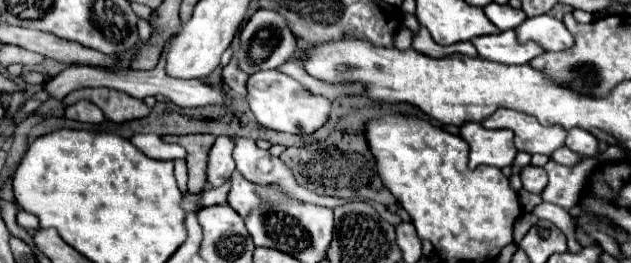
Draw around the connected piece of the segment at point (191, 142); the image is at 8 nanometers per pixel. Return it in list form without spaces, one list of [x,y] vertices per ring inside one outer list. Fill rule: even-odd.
[[[188,134],[188,136],[162,136],[164,142],[176,142],[186,148],[188,164],[188,192],[196,194],[206,184],[206,154],[214,144],[214,134]]]

